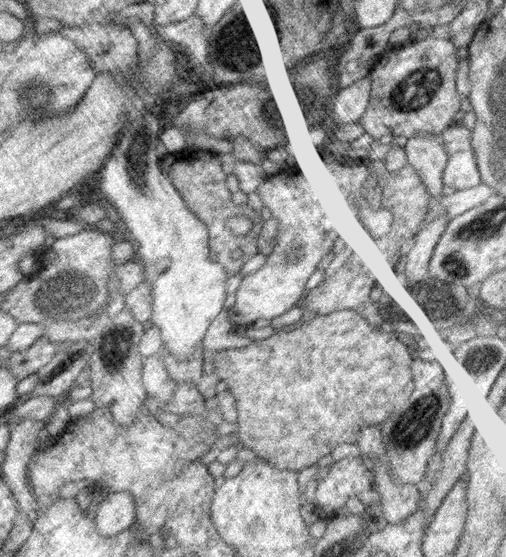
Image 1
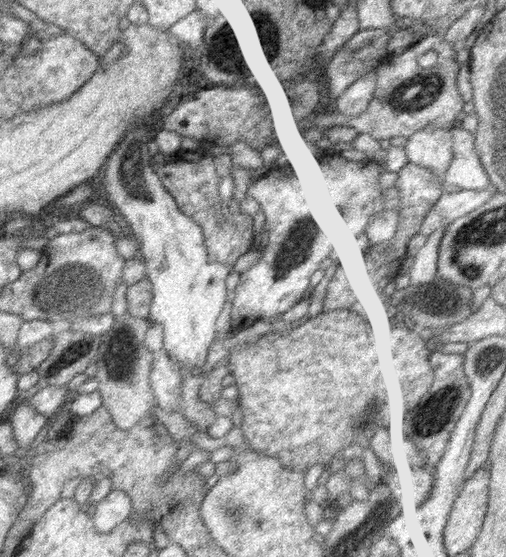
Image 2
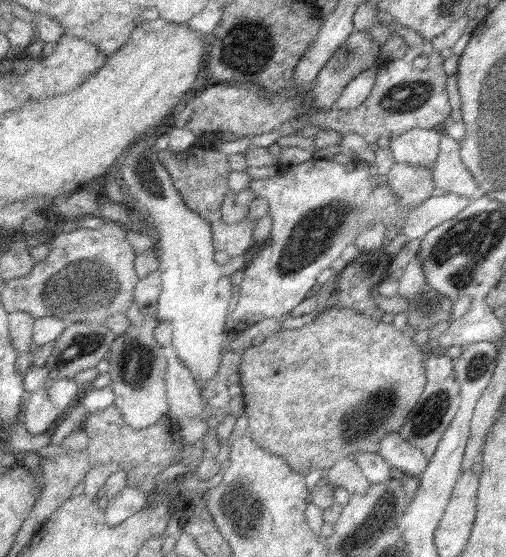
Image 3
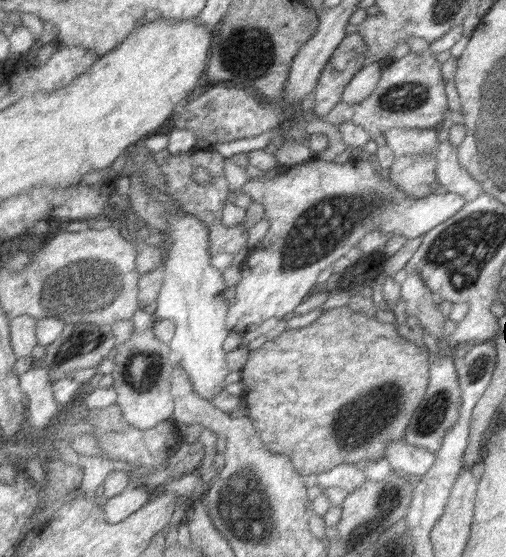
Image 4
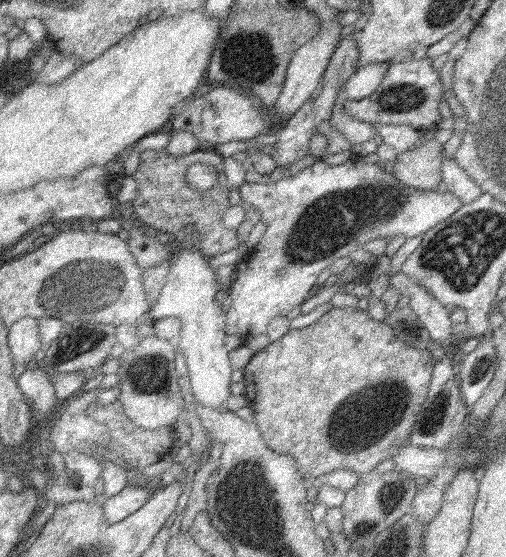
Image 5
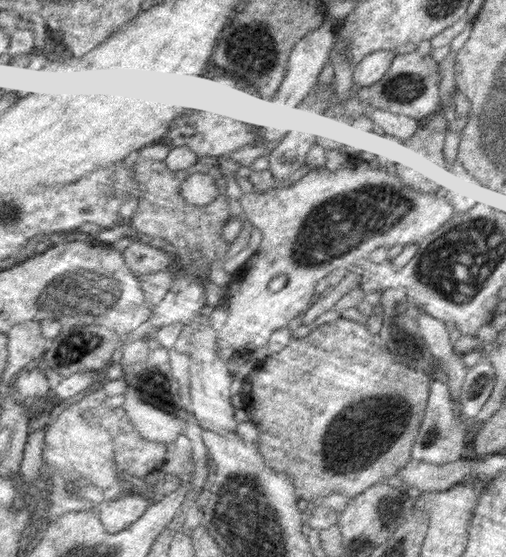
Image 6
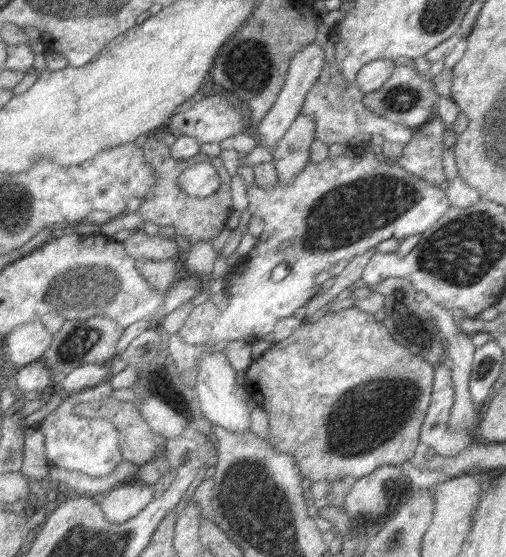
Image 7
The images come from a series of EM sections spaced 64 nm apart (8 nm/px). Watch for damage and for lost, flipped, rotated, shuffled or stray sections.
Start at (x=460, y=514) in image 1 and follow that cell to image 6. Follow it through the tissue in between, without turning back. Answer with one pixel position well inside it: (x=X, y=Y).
(x=451, y=511)

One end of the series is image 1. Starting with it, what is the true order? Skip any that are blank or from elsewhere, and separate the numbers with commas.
1, 2, 3, 4, 5, 6, 7

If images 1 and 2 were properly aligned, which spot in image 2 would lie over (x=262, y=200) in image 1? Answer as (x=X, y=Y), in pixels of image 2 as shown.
(x=258, y=200)

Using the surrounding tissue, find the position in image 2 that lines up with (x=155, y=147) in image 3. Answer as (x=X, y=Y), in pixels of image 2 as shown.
(x=143, y=151)

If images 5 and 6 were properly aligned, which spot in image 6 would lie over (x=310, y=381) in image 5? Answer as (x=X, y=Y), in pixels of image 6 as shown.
(x=306, y=396)

